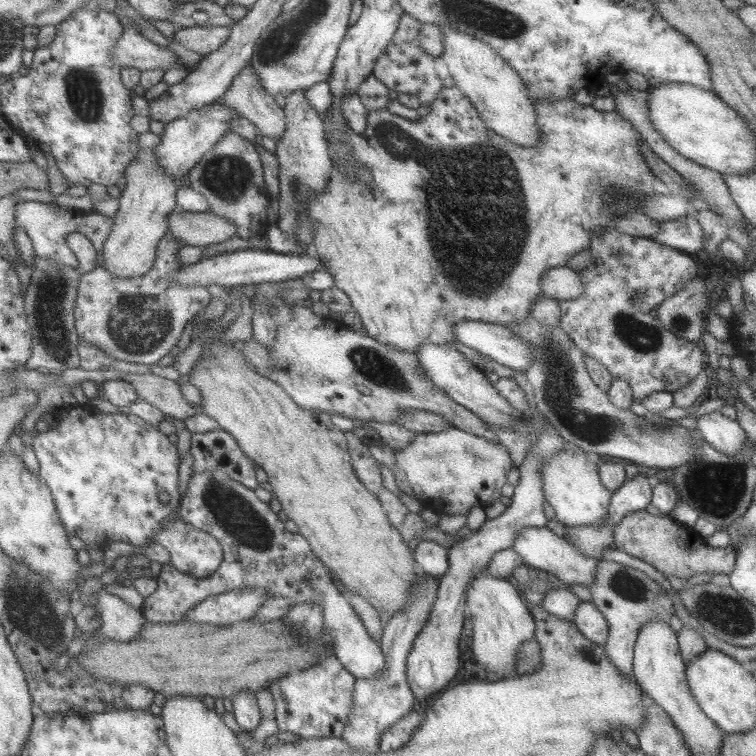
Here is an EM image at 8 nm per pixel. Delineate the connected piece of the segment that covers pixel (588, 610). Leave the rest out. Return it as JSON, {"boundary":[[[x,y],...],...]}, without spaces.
{"boundary":[[[580,601],[575,609],[573,623],[581,633],[596,645],[604,645],[608,637],[608,624],[600,609],[591,601]]]}

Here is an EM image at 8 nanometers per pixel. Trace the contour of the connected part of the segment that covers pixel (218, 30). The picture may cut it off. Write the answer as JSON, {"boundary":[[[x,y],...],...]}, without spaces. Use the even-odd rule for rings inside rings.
{"boundary":[[[176,27],[173,32],[173,40],[185,48],[193,50],[202,56],[219,50],[229,36],[231,36],[231,27]]]}

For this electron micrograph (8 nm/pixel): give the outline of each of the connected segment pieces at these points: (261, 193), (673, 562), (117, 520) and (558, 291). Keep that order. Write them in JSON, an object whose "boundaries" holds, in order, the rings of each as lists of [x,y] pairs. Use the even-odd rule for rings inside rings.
{"boundaries":[[[[233,131],[221,138],[199,164],[191,169],[190,186],[198,190],[210,202],[210,212],[227,218],[235,224],[238,237],[251,239],[268,228],[267,208],[269,196],[265,184],[265,168],[254,142]]],[[[645,509],[625,514],[613,528],[613,548],[653,565],[667,576],[685,581],[692,574],[709,572],[729,575],[733,570],[736,551],[731,546],[711,547],[692,528],[682,526],[668,515],[655,516]]],[[[88,403],[87,406],[77,404],[68,412],[65,412],[63,416],[61,416],[61,420],[58,422],[58,425],[55,428],[37,434],[32,442],[32,446],[36,457],[39,460],[39,473],[41,478],[45,479],[47,485],[51,487],[51,492],[54,495],[57,507],[59,509],[59,514],[71,535],[75,534],[83,542],[96,545],[98,544],[101,547],[106,546],[110,542],[121,541],[130,542],[131,544],[139,547],[143,546],[145,542],[153,540],[152,544],[163,544],[163,546],[169,550],[172,556],[172,561],[170,563],[173,564],[175,568],[181,570],[181,572],[185,572],[185,574],[197,577],[209,577],[219,570],[219,567],[222,565],[224,560],[224,548],[222,543],[219,542],[218,538],[215,538],[215,535],[212,535],[211,533],[201,529],[196,529],[195,527],[191,526],[189,522],[185,521],[183,517],[181,517],[181,504],[179,504],[179,500],[180,502],[182,501],[181,492],[179,492],[179,464],[181,464],[181,456],[179,456],[179,448],[177,448],[177,443],[171,442],[168,434],[161,432],[159,427],[147,423],[147,421],[143,420],[143,418],[131,412],[128,414],[107,413],[102,412],[94,406],[89,406]],[[163,491],[167,492],[167,494],[170,496],[168,504],[163,504],[163,502],[159,500],[159,492]]],[[[566,266],[549,269],[542,279],[545,295],[557,301],[576,298],[582,292],[578,274]]]]}

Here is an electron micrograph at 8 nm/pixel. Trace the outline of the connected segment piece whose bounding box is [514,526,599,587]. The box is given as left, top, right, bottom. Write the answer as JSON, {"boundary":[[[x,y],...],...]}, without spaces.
{"boundary":[[[527,526],[523,528],[523,531],[519,531],[517,535],[514,549],[530,566],[557,576],[562,583],[567,585],[582,584],[587,587],[591,581],[595,580],[598,572],[599,560],[597,558],[589,558],[574,543],[567,542],[567,539],[559,536],[555,529],[548,527]]]}

